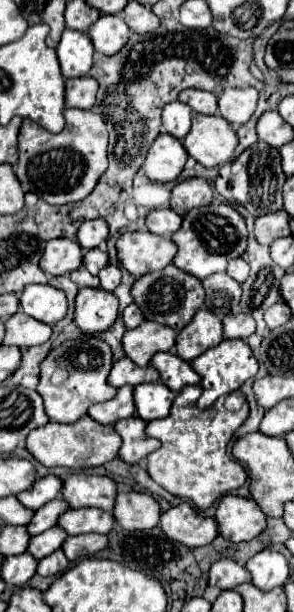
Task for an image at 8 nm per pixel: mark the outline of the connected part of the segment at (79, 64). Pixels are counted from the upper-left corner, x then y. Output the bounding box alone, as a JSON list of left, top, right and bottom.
[56,28,94,78]

